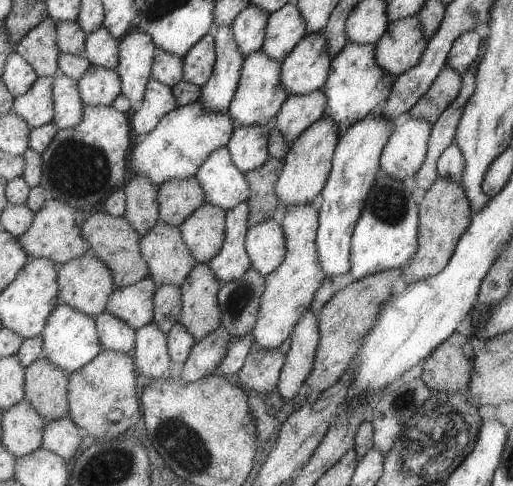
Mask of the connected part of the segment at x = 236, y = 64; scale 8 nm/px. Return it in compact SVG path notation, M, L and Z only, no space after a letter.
M222 25L213 31L217 48L217 63L209 83L202 87L200 103L210 113L224 113L233 103L242 76L244 55L234 41L232 25Z

